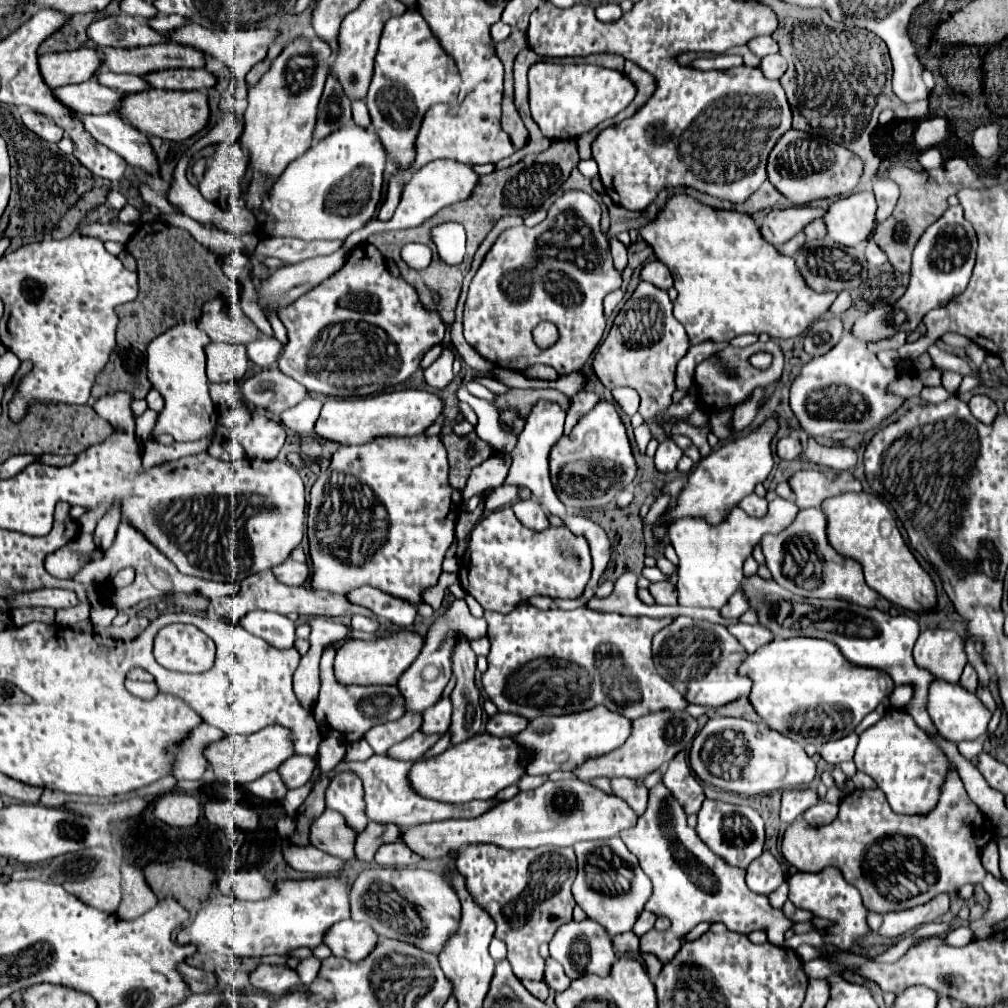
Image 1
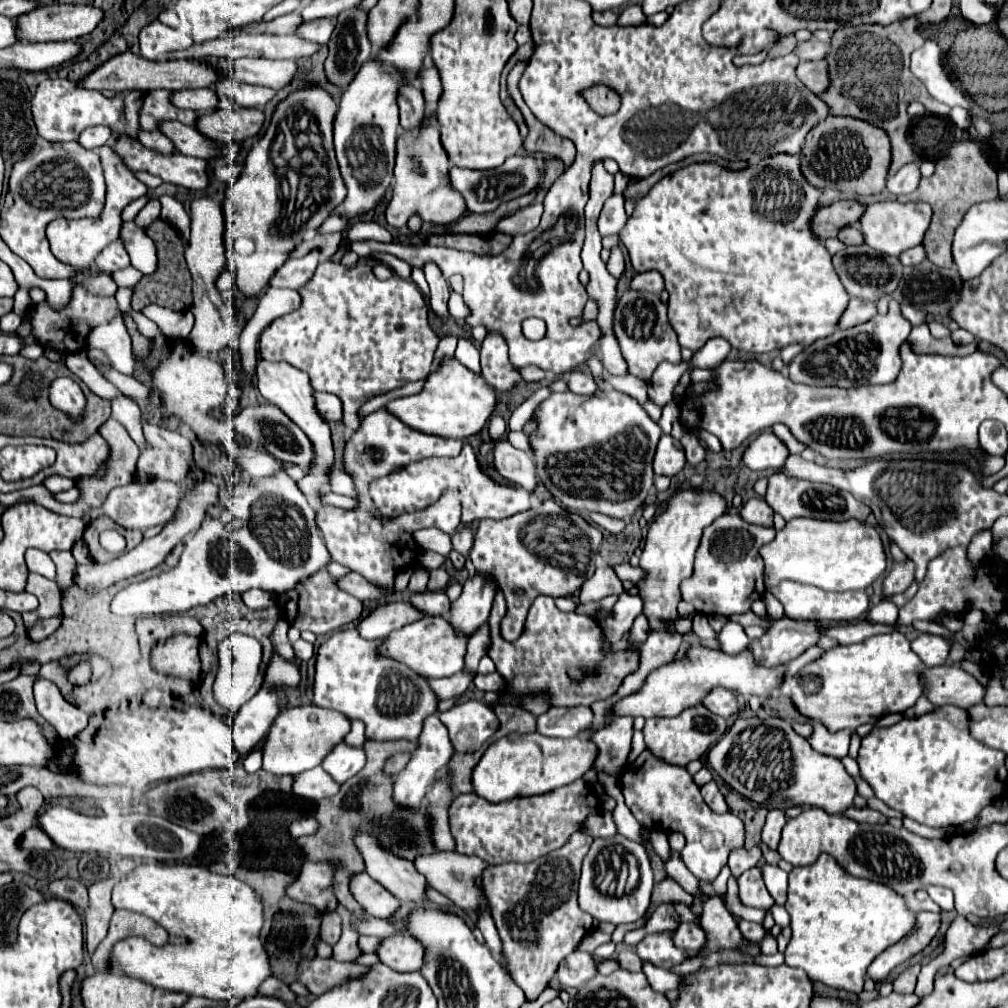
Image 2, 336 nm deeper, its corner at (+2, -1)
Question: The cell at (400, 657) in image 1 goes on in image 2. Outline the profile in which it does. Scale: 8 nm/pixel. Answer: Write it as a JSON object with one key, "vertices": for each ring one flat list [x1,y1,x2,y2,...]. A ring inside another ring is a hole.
{"vertices":[[423,616,417,622,411,622,403,626,403,630,395,630,387,638,387,642,379,648,381,654,389,654,389,658,395,658,417,674,423,674,427,678,441,678,441,676,453,676,455,672,465,668,465,652,467,652,467,634,455,632,449,620,441,616]]}

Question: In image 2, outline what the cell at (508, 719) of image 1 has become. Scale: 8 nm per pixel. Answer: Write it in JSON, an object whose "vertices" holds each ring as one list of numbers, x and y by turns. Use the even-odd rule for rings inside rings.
{"vertices":[[557,706,537,718,537,732,551,738,575,738,591,728,591,722,589,706]]}

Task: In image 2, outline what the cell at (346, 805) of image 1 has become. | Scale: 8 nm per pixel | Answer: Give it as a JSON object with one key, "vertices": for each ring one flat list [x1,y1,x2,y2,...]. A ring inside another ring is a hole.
{"vertices":[[357,834,355,842,365,858,367,874,383,884,393,896,411,904,423,904,429,900,429,884,425,876,417,872,413,862,395,858,393,854,387,854,387,850,379,850,379,842,375,842,371,834]]}

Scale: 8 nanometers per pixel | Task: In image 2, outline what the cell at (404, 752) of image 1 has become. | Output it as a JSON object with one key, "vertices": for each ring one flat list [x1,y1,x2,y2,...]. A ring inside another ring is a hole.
{"vertices":[[463,700,447,712,439,712,439,718,447,726,457,752,479,750,499,728,493,708,477,700]]}

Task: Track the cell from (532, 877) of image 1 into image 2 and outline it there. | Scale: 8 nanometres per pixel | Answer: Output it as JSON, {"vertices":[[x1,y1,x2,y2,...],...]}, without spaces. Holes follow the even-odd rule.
{"vertices":[[577,832,567,846,553,850,545,858,529,864,489,866,483,872,483,890,491,902,491,916,503,946,503,966,523,988,527,1002,539,998,553,980,559,962,577,950,593,926,593,918,577,904,581,860,591,842,589,834]]}

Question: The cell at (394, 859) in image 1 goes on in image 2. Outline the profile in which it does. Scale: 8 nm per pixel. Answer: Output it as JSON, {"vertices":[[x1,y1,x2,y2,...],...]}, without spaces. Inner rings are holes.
{"vertices":[[437,852,433,856,415,858,415,868,427,878,427,882,437,892,451,898,455,902,455,906,465,910,465,912,489,910,489,900,487,900,483,888,479,886,479,878,481,878,481,874,487,866,489,864,485,860,481,860,479,856,463,856,463,854,457,854,457,852]]}

